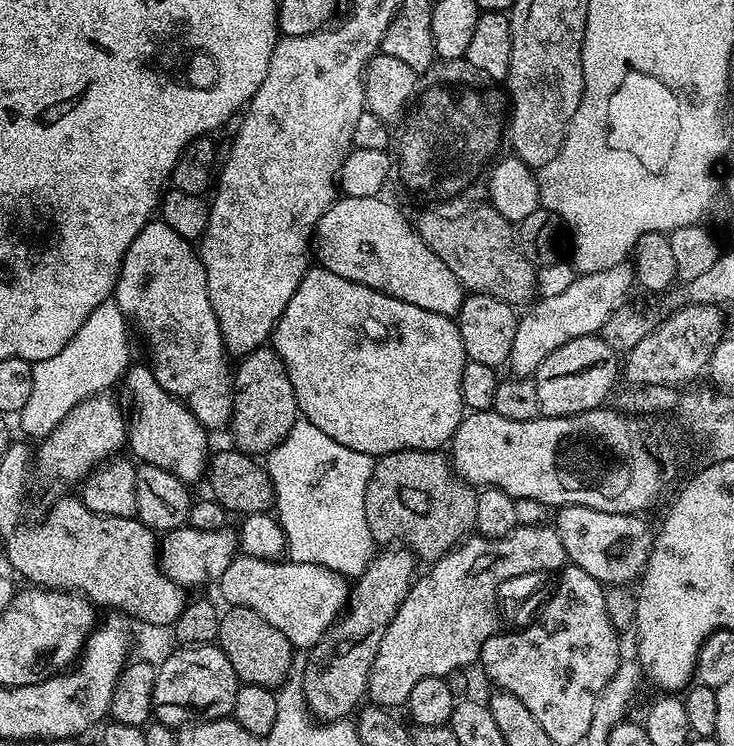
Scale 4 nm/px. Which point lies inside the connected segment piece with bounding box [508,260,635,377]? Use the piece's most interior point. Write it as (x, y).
(582, 310)

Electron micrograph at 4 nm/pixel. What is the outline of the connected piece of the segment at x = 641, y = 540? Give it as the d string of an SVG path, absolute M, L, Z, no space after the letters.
M568 506L555 513L554 527L558 538L562 538L562 546L566 546L569 561L577 564L590 578L600 581L605 586L628 586L639 581L644 567L648 565L648 555L652 553L653 529L648 529L648 524L639 515L623 516L599 512L586 506Z

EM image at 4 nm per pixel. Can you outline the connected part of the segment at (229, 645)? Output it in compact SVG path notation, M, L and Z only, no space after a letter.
M230 606L221 613L217 645L229 658L241 684L266 686L273 690L278 689L287 679L296 655L289 639L250 607Z

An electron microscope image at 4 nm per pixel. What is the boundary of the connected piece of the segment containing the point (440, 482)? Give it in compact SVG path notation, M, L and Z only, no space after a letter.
M403 448L381 456L373 463L370 482L366 486L366 526L370 526L370 534L377 545L403 546L417 561L435 562L475 529L476 494L473 485L457 476L443 451Z

